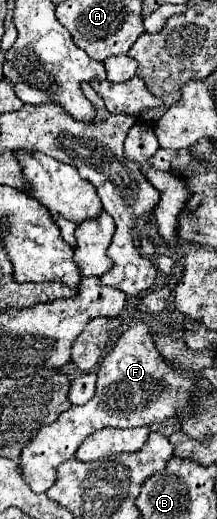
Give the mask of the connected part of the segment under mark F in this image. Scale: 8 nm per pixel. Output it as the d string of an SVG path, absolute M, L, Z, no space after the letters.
M134 318L120 334L116 344L104 356L98 368L98 388L90 402L82 406L70 406L50 426L44 426L38 436L28 442L20 454L20 466L26 484L34 492L46 492L56 478L60 462L74 458L76 448L94 430L112 428L136 428L164 422L170 416L178 416L188 408L188 402L198 388L198 382L184 372L176 372L164 358L152 348L150 324L144 318Z

